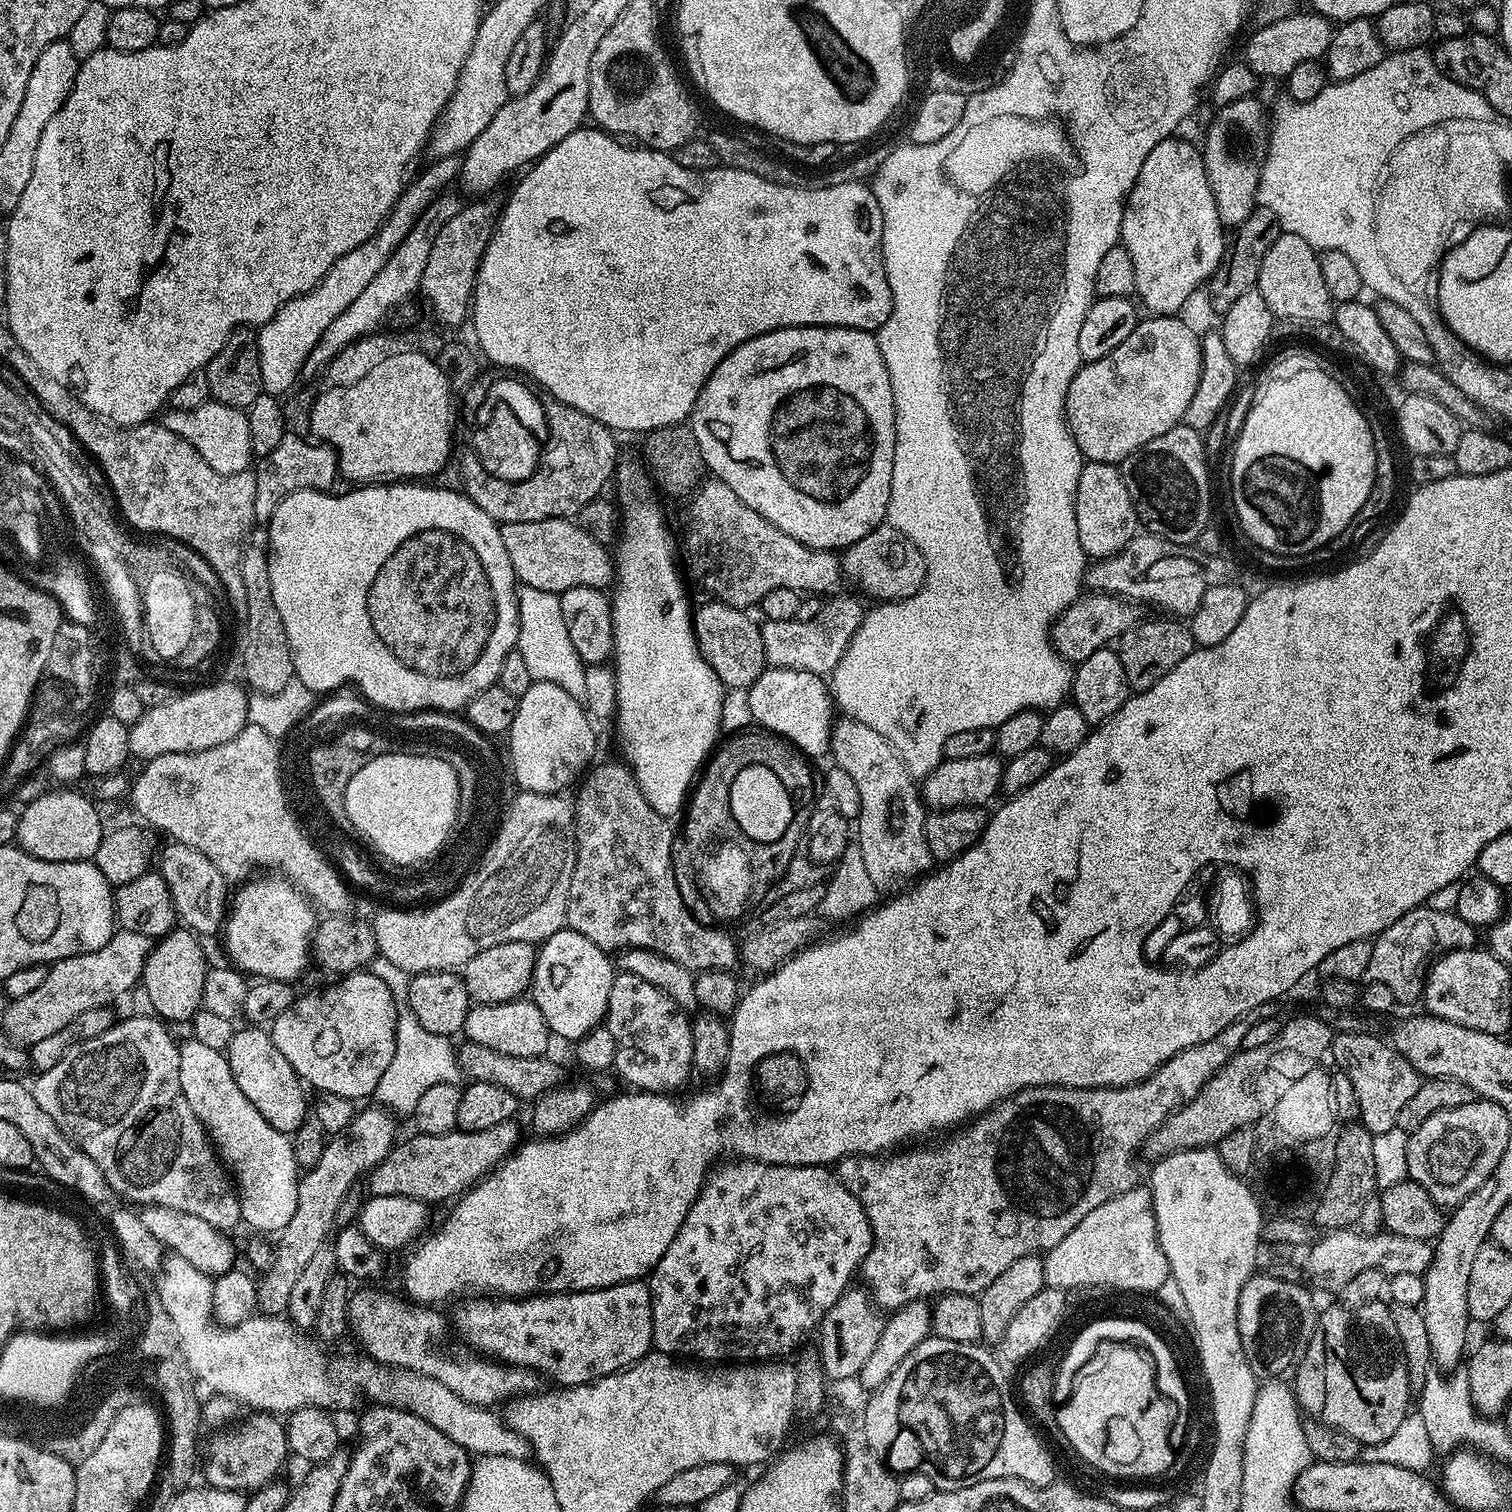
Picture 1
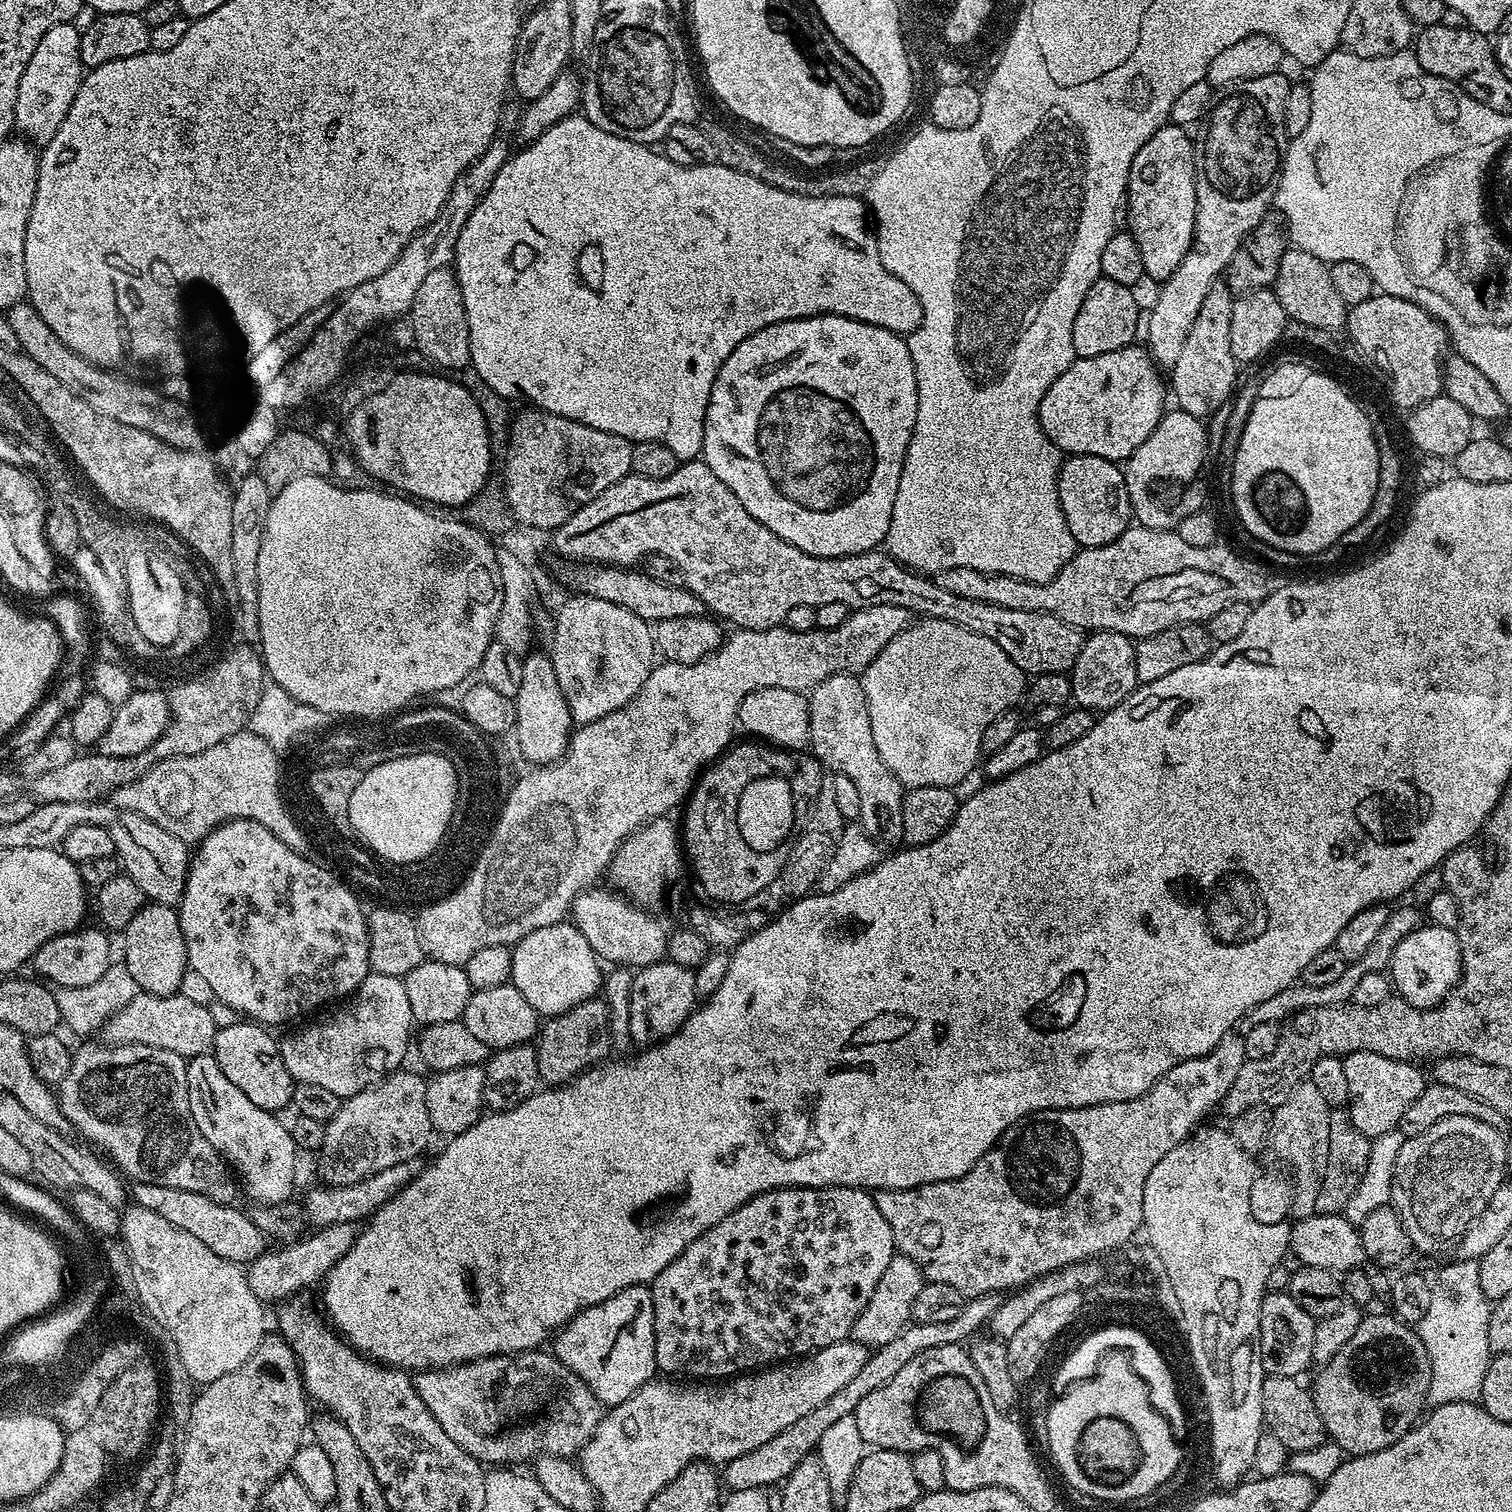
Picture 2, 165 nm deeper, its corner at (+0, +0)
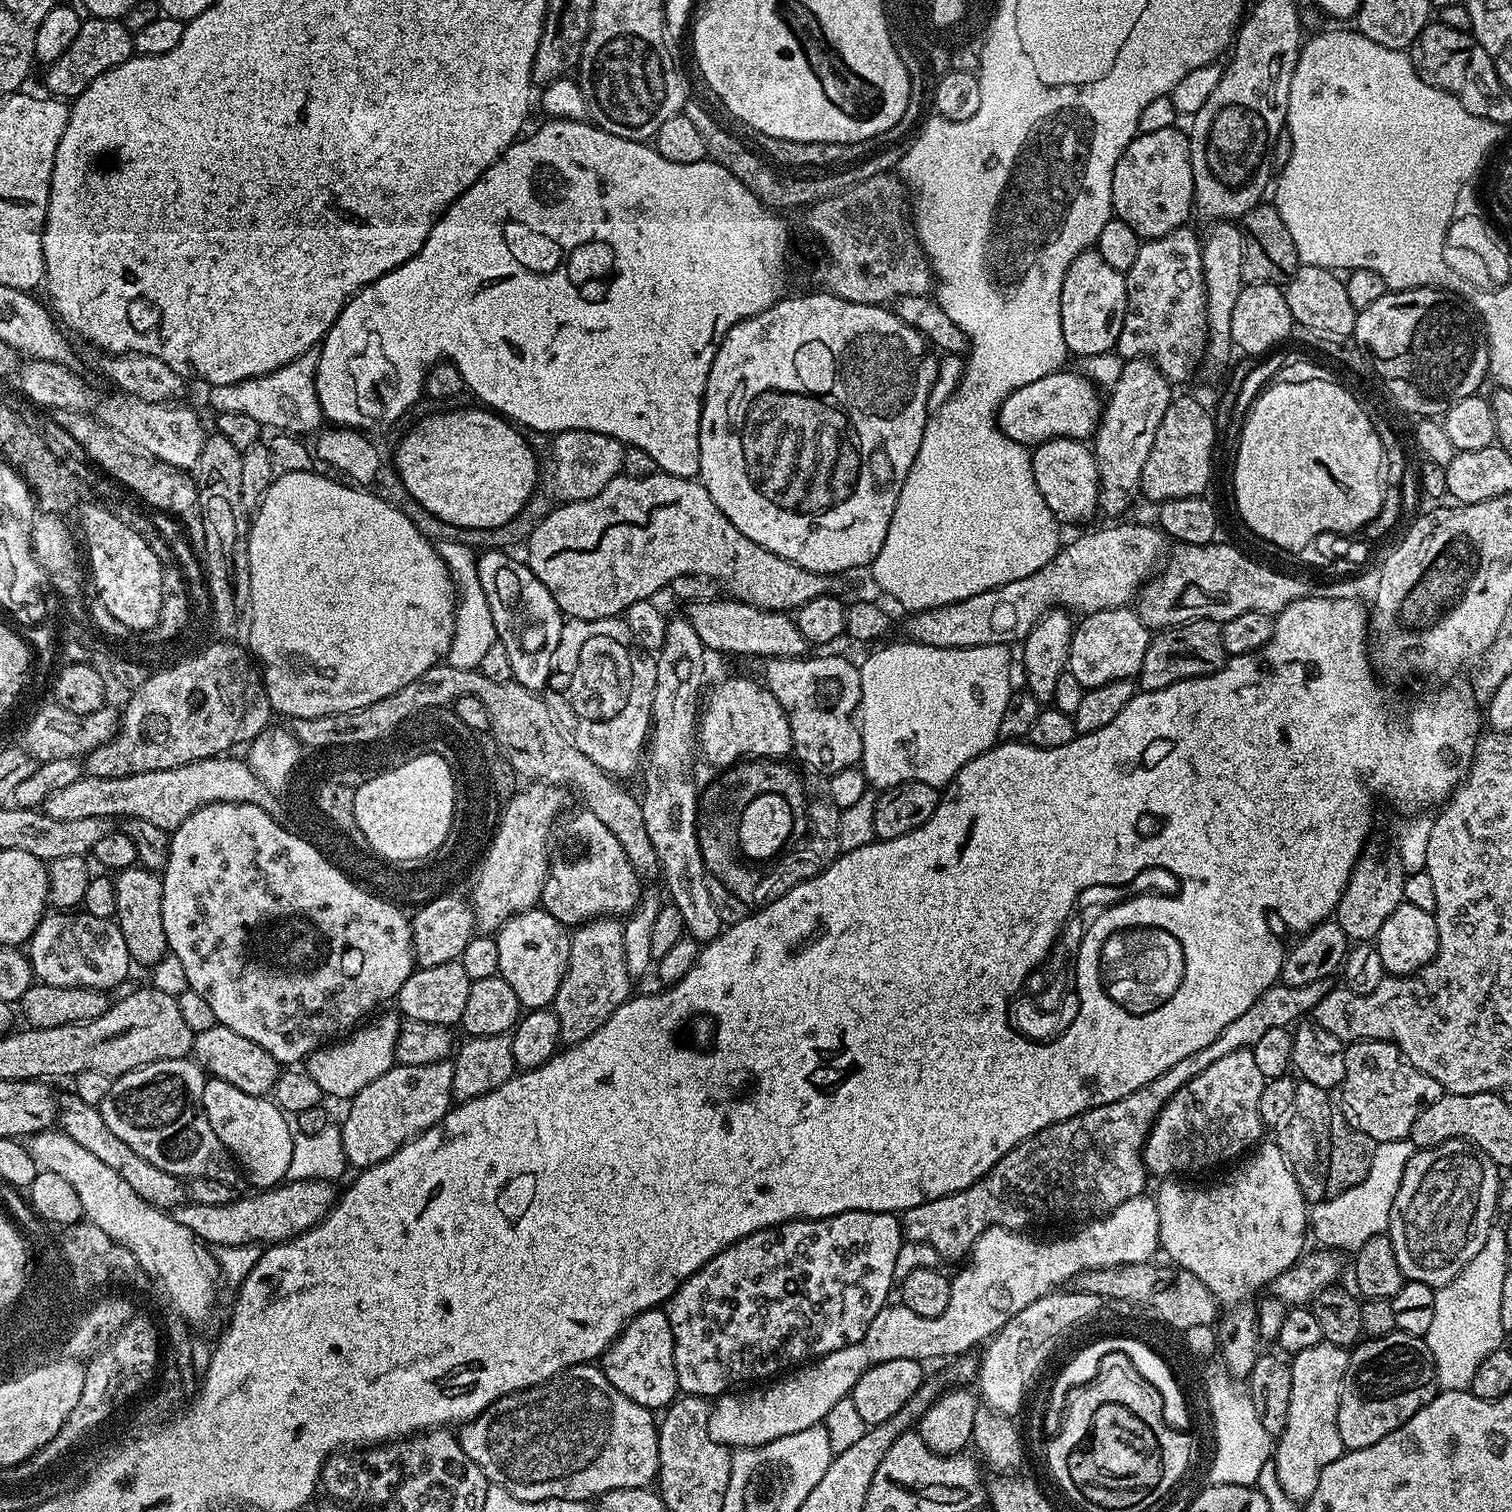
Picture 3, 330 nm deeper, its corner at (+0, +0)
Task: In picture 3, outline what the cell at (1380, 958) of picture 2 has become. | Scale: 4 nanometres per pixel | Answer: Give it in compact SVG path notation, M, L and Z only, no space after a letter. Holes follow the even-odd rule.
M1328 978L1306 986L1290 986L1281 982L1273 984L1257 998L1254 1006L1247 1008L1240 1017L1234 1018L1234 1022L1230 1022L1226 1030L1222 1030L1222 1034L1214 1038L1214 1042L1209 1042L1208 1045L1202 1046L1202 1050L1182 1058L1176 1065L1170 1066L1170 1070L1158 1074L1154 1082L1146 1082L1146 1086L1138 1086L1134 1094L1126 1094L1126 1098L1118 1098L1118 1102L1091 1108L1078 1114L1073 1120L1063 1120L1038 1130L1038 1134L1014 1146L1014 1150L1006 1153L985 1176L978 1178L978 1182L974 1182L966 1190L942 1198L934 1198L934 1202L922 1202L922 1206L914 1206L906 1210L902 1213L903 1235L914 1242L926 1242L934 1246L934 1250L938 1250L938 1254L945 1261L960 1259L963 1261L971 1253L974 1242L985 1230L1012 1222L1008 1220L1021 1220L1024 1224L1032 1224L1035 1220L1046 1219L1047 1216L1061 1216L1064 1220L1088 1222L1093 1218L1107 1216L1130 1198L1145 1195L1144 1183L1150 1180L1150 1173L1144 1167L1142 1154L1144 1142L1156 1116L1170 1102L1171 1096L1218 1059L1225 1058L1235 1051L1251 1049L1252 1045L1258 1042L1258 1038L1265 1036L1266 1030L1288 1028L1301 1018L1307 1017L1333 987L1333 981Z

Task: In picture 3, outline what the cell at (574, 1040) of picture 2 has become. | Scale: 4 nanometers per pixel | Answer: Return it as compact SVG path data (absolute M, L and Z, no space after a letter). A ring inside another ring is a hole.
M601 916L586 920L571 933L571 938L566 974L550 1005L558 1014L561 1041L568 1046L590 1038L590 1034L594 1034L594 1030L598 1030L598 1026L602 1026L634 992L633 977L626 970L624 925L619 919Z

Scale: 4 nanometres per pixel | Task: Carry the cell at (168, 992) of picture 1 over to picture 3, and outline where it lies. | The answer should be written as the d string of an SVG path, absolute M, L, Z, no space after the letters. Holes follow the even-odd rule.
M143 866L125 868L115 877L116 914L122 935L126 940L129 958L133 965L151 966L169 955L166 930L162 926L163 879L155 871Z

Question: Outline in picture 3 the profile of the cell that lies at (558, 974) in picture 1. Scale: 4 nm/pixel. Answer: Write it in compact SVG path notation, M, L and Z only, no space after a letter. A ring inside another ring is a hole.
M543 907L529 908L511 916L495 933L498 942L499 976L518 994L525 1009L547 1008L558 994L570 958L569 929L555 920Z

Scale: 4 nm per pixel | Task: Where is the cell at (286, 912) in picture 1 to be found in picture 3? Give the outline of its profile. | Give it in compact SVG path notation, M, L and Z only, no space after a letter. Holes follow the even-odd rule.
M207 804L190 814L190 818L171 833L162 879L162 926L166 930L169 953L177 956L186 969L188 986L206 998L217 1024L234 1030L234 1034L242 1034L242 1038L250 1038L250 1042L258 1042L281 1066L296 1066L307 1061L315 1048L355 1029L367 1017L364 1016L367 1012L375 1013L379 1004L395 998L402 990L402 982L406 982L414 970L409 917L404 917L400 913L403 911L391 900L359 888L364 886L335 868L310 841L284 829L255 804Z

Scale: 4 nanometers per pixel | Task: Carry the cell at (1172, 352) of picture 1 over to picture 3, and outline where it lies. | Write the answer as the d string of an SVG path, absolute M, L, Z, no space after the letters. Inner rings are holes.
M1068 371L1046 374L1046 378L1014 390L1000 403L998 423L1011 440L1035 446L1054 438L1087 441L1095 433L1102 415L1102 396L1088 378Z

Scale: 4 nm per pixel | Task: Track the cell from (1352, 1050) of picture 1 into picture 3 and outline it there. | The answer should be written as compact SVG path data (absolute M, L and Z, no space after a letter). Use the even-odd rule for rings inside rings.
M1358 1040L1349 1043L1344 1049L1344 1057L1346 1074L1342 1085L1343 1116L1357 1130L1376 1140L1377 1144L1408 1139L1410 1130L1414 1126L1414 1118L1418 1118L1418 1114L1422 1114L1425 1106L1435 1102L1442 1094L1440 1083L1430 1078L1430 1074L1418 1071L1409 1060L1404 1059L1400 1047L1391 1044L1389 1040Z

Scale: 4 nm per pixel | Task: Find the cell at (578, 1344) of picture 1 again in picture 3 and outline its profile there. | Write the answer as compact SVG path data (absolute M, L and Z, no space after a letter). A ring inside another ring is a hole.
M651 1308L634 1317L602 1357L604 1377L626 1398L644 1408L663 1410L676 1399L676 1371L674 1370L674 1334L670 1330L667 1311Z

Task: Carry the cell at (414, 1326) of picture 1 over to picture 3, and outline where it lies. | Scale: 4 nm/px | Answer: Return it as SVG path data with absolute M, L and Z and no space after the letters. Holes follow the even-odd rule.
M592 1362L569 1368L567 1372L561 1372L560 1375L554 1377L552 1380L548 1380L545 1384L536 1384L533 1388L523 1388L520 1392L512 1392L509 1396L503 1396L492 1405L489 1411L483 1412L482 1415L477 1416L474 1420L467 1421L459 1429L458 1439L462 1450L466 1450L468 1457L482 1470L482 1474L488 1479L489 1485L497 1488L505 1488L511 1496L519 1500L525 1500L526 1502L542 1502L543 1500L579 1500L581 1502L592 1502L610 1490L649 1487L660 1475L658 1420L654 1415L653 1409L644 1408L638 1402L626 1398L626 1394L622 1394L622 1390L615 1388L604 1377L603 1367L597 1366Z

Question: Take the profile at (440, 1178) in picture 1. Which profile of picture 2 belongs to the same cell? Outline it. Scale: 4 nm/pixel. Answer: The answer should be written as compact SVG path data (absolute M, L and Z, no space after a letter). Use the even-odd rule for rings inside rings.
M419 1159L398 1162L398 1166L386 1166L386 1170L378 1170L378 1174L370 1174L370 1178L362 1178L362 1182L353 1184L338 1184L335 1186L319 1186L308 1192L308 1197L302 1200L307 1216L307 1223L313 1229L334 1226L338 1222L364 1222L371 1217L394 1194L398 1194L416 1177L422 1167Z

